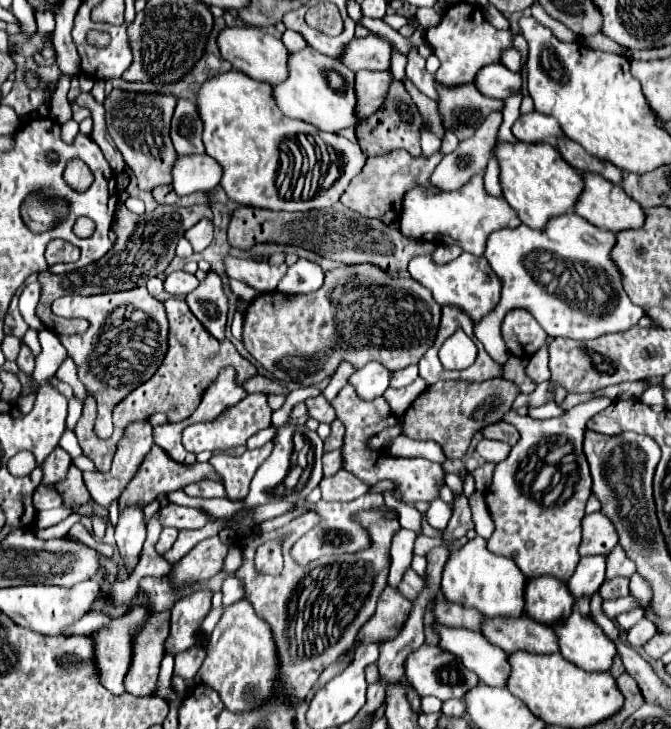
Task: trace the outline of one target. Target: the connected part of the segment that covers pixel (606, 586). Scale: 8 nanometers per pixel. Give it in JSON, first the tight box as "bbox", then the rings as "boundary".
{"bbox":[600,578,628,600],"boundary":[[[612,578],[612,580],[604,580],[604,584],[602,584],[600,590],[602,590],[602,598],[604,598],[604,600],[628,596],[628,578]]]}

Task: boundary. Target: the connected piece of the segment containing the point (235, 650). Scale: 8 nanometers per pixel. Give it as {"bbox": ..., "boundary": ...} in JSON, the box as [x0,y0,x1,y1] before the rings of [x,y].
{"bbox":[195,600,278,712],"boundary":[[[238,600],[224,610],[224,616],[212,632],[206,656],[212,656],[212,660],[202,664],[195,681],[203,682],[216,690],[228,710],[242,712],[258,708],[276,692],[278,658],[272,642],[272,632],[268,630],[268,624],[256,616],[252,606],[248,606],[248,602]]]}

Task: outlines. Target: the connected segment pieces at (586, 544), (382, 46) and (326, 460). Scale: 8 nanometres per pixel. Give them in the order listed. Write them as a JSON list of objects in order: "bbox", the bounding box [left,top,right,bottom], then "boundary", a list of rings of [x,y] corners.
[{"bbox":[580,512,618,556],"boundary":[[[602,512],[586,514],[582,520],[582,542],[580,542],[580,556],[594,556],[594,554],[610,554],[612,548],[618,544],[618,534],[610,518]]]},{"bbox":[340,35,392,72],"boundary":[[[370,35],[362,40],[352,38],[342,54],[340,62],[348,66],[352,72],[358,70],[388,70],[390,68],[390,56],[392,56],[392,46],[388,40]]]},{"bbox":[322,450,342,476],"boundary":[[[332,450],[332,452],[326,452],[322,456],[322,464],[324,464],[324,476],[334,476],[338,470],[342,470],[342,450]]]}]

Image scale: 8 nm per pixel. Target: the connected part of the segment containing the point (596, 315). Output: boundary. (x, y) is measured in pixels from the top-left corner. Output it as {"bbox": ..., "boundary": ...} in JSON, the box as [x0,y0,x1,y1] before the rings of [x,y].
{"bbox":[474,212,644,364],"boundary":[[[574,212],[550,218],[544,230],[520,224],[518,228],[504,228],[490,234],[484,256],[500,278],[502,292],[496,308],[474,324],[474,334],[486,352],[500,364],[508,360],[510,352],[506,350],[500,326],[504,316],[516,308],[532,312],[548,336],[572,340],[594,340],[636,326],[644,312],[630,302],[620,286],[620,274],[608,258],[612,246],[612,232],[592,226]]]}

